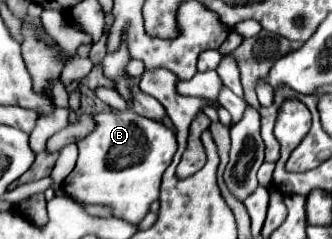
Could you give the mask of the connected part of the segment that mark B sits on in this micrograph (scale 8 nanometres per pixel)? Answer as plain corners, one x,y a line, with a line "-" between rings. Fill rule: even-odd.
127,109
121,113
95,115
95,131
91,131
77,145
79,145
79,159
75,169
67,175
67,179
61,185
63,193
69,197
75,197
79,203
85,203
85,205
109,207
115,217
125,219
129,223
141,223
143,217
149,213
151,203
159,197
161,175
169,167
177,151
175,133
169,127
165,127
161,121
141,117
133,109

